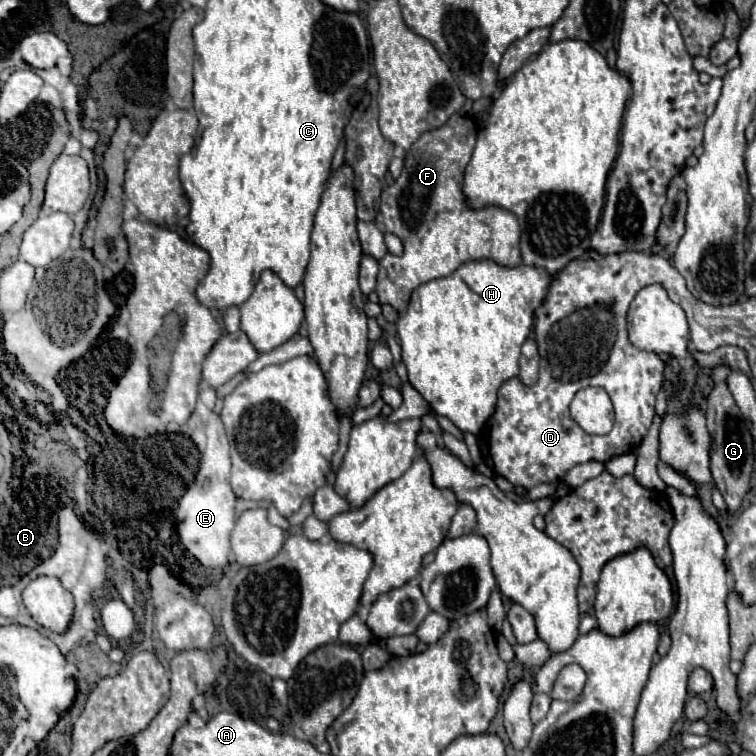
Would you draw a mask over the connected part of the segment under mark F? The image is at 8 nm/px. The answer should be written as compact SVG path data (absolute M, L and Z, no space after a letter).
M454 114L446 122L446 126L426 132L426 134L422 134L422 138L418 138L418 142L414 142L414 146L406 154L404 170L402 170L400 178L382 192L382 204L380 204L380 212L376 216L378 218L376 226L382 232L396 234L404 244L404 254L402 256L386 254L380 260L376 294L380 298L380 304L390 304L392 308L398 310L398 314L404 314L404 310L410 302L410 294L418 286L422 286L430 280L436 280L436 278L450 276L452 272L456 272L458 266L462 266L470 260L494 260L496 264L506 266L506 268L514 268L522 262L520 246L518 246L520 226L518 226L516 216L504 208L494 208L494 206L468 212L468 206L464 204L462 172L464 172L466 164L470 162L474 142L476 142L476 124L470 118L462 118L462 116Z

